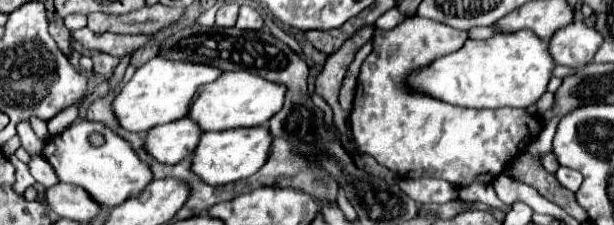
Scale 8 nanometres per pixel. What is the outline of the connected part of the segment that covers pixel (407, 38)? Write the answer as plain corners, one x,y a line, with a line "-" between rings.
408,16
400,26
392,30
376,30
374,34
374,50
364,60
358,76
358,90
356,100
350,112
350,128
360,152
370,154
378,164
386,166
398,176
408,178
442,178
456,188
464,188
472,182
490,184
494,178
500,176
504,166
518,156
534,138
542,131
541,120
528,114
520,108
500,108
500,110
472,110
472,108
458,108
430,96
412,94
404,86
404,76
414,70
430,64
432,60
458,50
468,38
468,32
452,30
440,22

